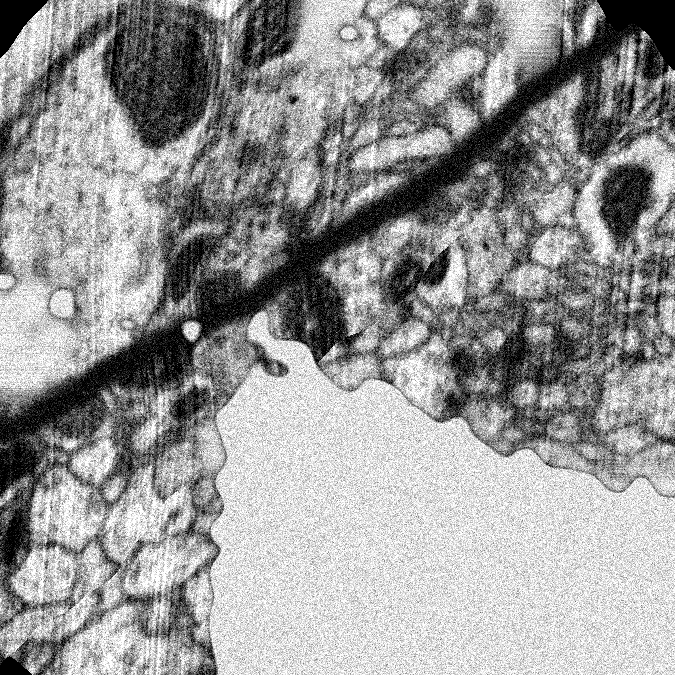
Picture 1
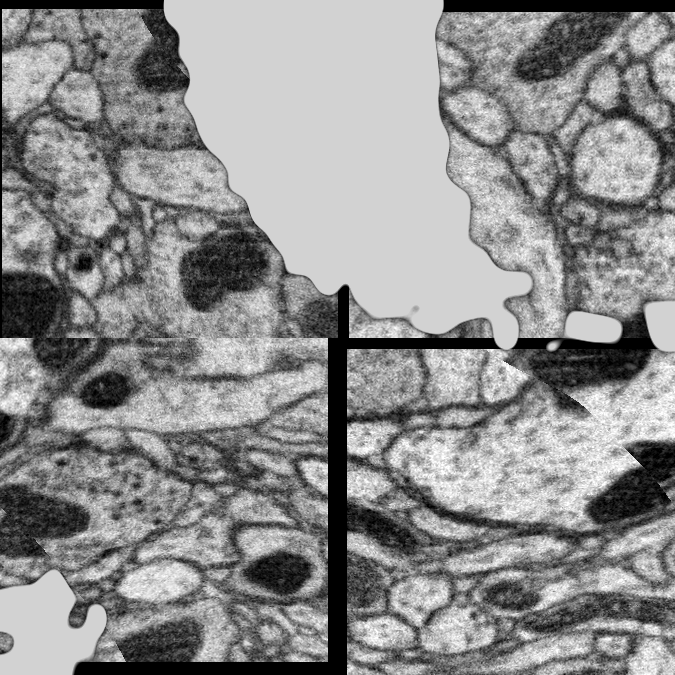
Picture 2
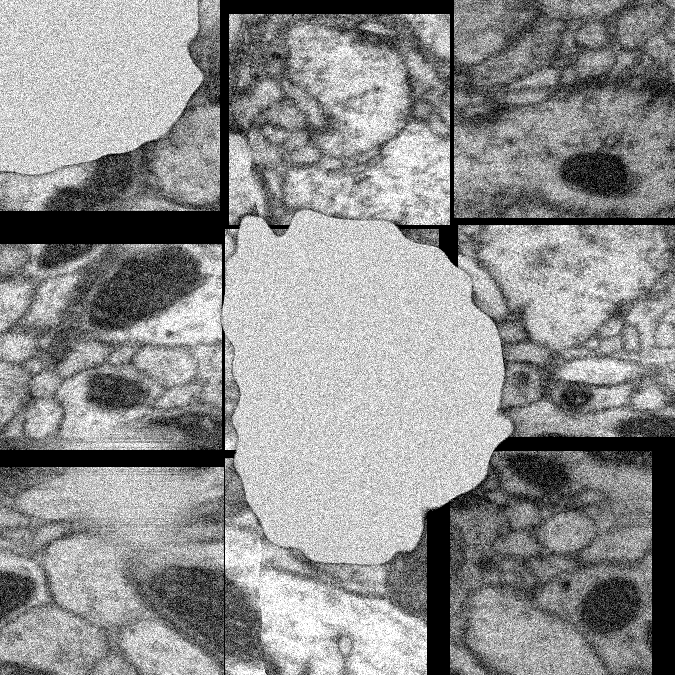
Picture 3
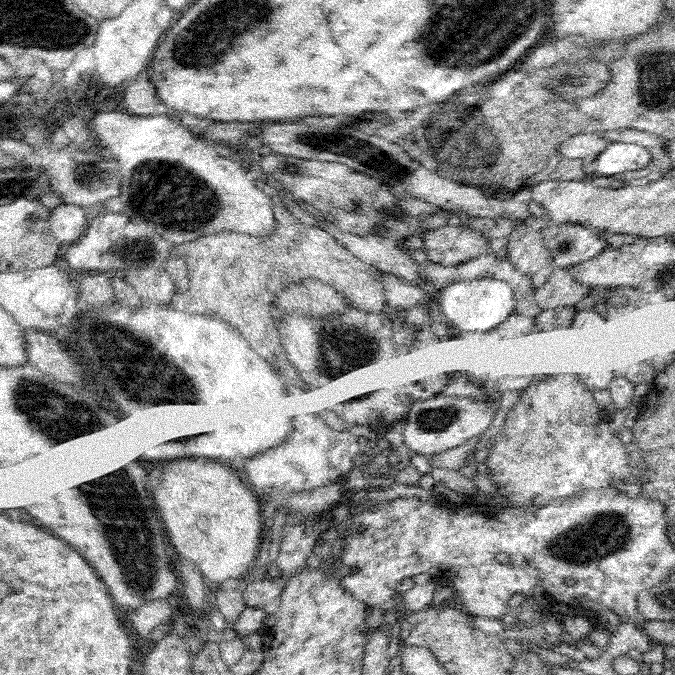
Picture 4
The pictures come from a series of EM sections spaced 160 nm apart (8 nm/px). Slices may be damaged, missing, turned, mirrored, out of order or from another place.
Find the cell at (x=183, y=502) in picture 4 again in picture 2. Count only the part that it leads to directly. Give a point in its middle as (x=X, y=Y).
(x=617, y=159)

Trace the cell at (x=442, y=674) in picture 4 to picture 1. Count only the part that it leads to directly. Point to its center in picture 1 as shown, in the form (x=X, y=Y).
(x=629, y=440)

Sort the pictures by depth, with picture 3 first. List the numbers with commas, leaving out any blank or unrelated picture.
3, 4, 1, 2

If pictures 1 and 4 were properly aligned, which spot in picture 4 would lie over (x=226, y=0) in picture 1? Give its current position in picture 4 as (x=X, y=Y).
(x=563, y=28)

